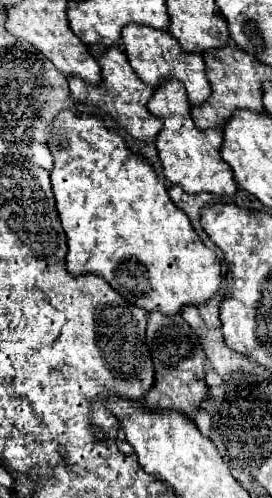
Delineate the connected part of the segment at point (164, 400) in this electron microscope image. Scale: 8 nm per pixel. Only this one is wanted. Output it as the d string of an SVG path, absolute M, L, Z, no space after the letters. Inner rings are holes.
M151 312L147 320L147 346L155 364L155 386L139 404L147 410L175 410L187 418L193 418L193 412L197 412L203 400L209 398L209 386L205 382L205 350L183 316Z

